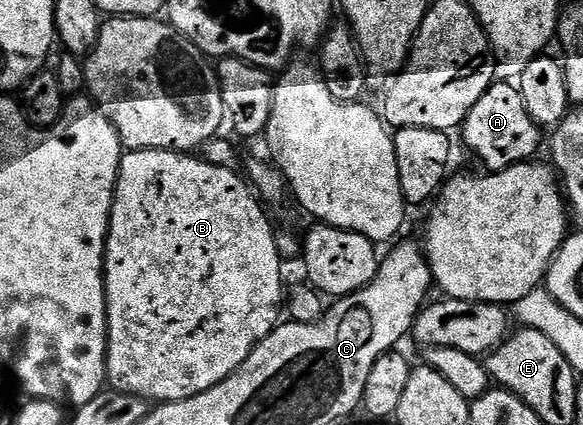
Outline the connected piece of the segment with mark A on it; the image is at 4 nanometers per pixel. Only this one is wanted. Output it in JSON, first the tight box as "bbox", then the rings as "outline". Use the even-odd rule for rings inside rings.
{"bbox":[463,80,542,171],"outline":[[[498,80],[488,91],[481,96],[479,103],[471,107],[471,111],[465,116],[463,126],[465,132],[465,145],[486,165],[486,170],[500,171],[510,169],[513,165],[523,165],[534,160],[537,148],[541,145],[542,126],[534,123],[531,115],[527,115],[527,103],[523,103],[523,95],[516,84]]]}

